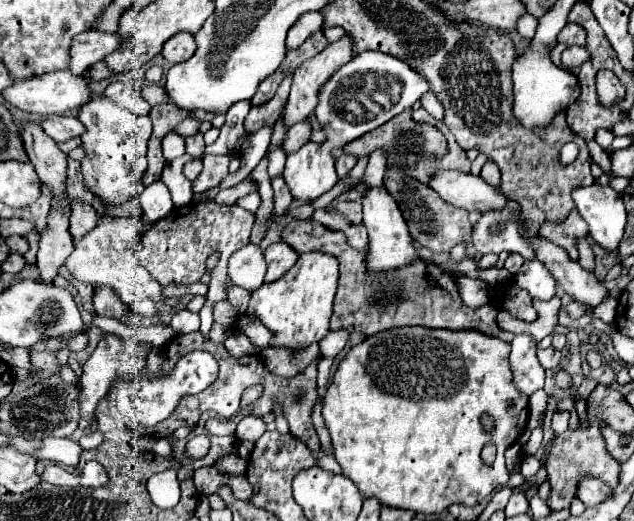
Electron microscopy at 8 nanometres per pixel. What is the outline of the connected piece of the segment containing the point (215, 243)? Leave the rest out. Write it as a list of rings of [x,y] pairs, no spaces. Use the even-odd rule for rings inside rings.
[[[215,200],[195,202],[187,204],[183,208],[175,208],[173,214],[167,218],[155,222],[155,226],[141,238],[139,250],[135,256],[140,264],[160,283],[162,286],[169,284],[188,285],[199,282],[201,276],[207,272],[207,258],[214,252],[219,252],[219,260],[211,272],[208,298],[205,305],[199,311],[200,332],[210,339],[209,332],[213,319],[213,307],[219,301],[225,300],[223,282],[227,282],[227,260],[229,256],[249,244],[251,226],[255,222],[255,214],[247,212],[237,204],[222,206]]]

